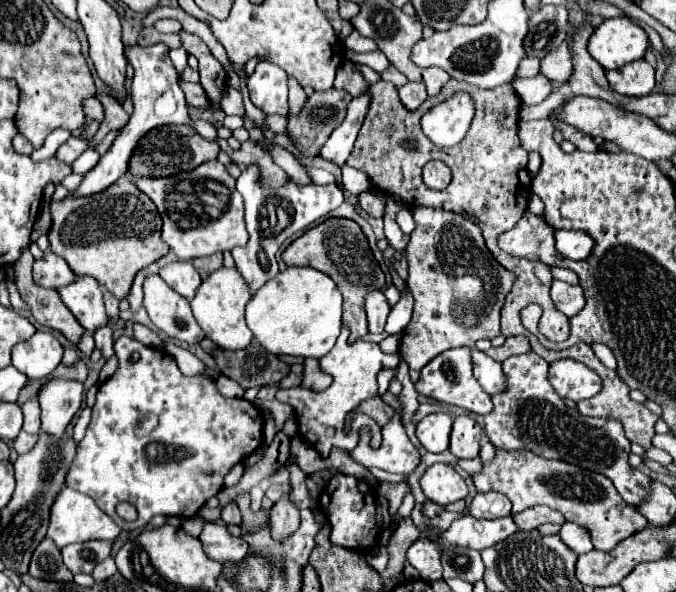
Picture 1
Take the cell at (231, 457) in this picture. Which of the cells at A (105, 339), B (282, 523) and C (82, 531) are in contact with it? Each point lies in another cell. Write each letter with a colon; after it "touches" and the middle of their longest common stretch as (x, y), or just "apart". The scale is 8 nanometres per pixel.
A: touches (113, 348)
B: apart
C: touches (96, 505)

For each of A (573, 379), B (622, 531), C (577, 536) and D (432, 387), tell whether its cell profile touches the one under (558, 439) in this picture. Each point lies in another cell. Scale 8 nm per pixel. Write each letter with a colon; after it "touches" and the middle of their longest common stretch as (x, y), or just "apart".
A: touches (551, 383)
B: touches (575, 465)
C: apart
D: touches (492, 404)

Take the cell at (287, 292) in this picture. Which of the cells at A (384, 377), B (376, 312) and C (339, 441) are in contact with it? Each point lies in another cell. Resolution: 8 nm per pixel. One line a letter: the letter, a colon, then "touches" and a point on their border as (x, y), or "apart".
A: apart
B: apart
C: touches (328, 351)

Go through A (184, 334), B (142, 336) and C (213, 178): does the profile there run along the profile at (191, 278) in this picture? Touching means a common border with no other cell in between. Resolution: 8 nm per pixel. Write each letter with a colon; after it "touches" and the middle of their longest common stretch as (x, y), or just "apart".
A: touches (171, 287)
B: apart
C: touches (185, 260)

